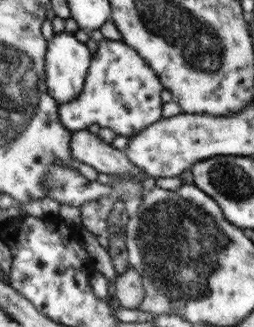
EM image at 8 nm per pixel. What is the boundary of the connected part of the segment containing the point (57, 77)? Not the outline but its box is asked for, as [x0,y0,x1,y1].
[46,31,90,103]

